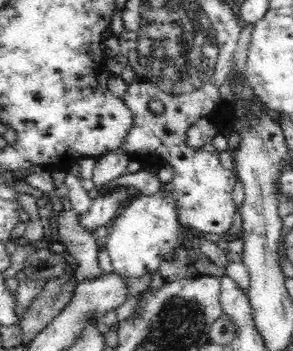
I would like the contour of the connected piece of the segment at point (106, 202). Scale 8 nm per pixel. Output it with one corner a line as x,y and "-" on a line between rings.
119,187
120,189
110,194
99,194
91,200
89,211
85,211
85,214
79,218
79,223
85,230
96,230
101,226
109,226
117,218
123,205
130,199
126,191
127,187

